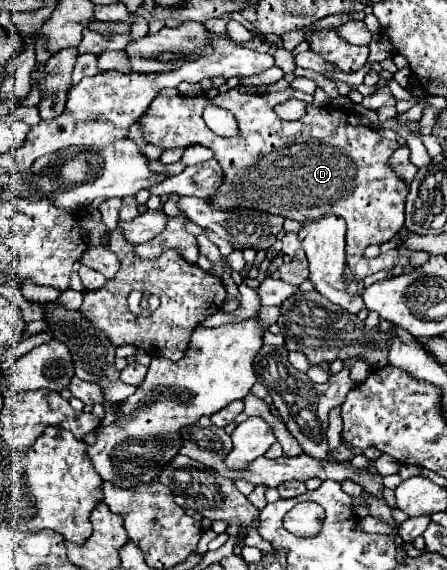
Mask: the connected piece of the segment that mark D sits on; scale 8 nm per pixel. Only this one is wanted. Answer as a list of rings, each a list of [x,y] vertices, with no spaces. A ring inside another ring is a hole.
[[[228,89],[226,93],[218,93],[216,97],[206,95],[174,95],[164,97],[158,95],[154,103],[146,109],[146,115],[138,119],[142,129],[142,139],[150,145],[162,149],[190,147],[190,145],[206,145],[214,151],[216,161],[224,171],[222,187],[218,187],[218,195],[214,199],[206,199],[214,209],[258,209],[272,215],[280,215],[284,219],[296,219],[300,223],[310,223],[310,219],[322,219],[322,215],[338,215],[346,221],[346,253],[362,255],[368,245],[382,245],[390,241],[404,227],[404,199],[408,195],[408,185],[400,179],[392,167],[390,157],[398,149],[398,143],[392,139],[384,139],[378,131],[368,129],[360,123],[360,117],[350,109],[336,109],[332,105],[316,107],[312,103],[312,95],[302,91],[286,89],[278,93],[240,93],[238,89]],[[288,99],[300,99],[306,103],[306,115],[296,121],[278,119],[274,107]],[[206,105],[218,105],[228,109],[238,121],[236,137],[220,137],[212,133],[204,119],[202,111]]]

